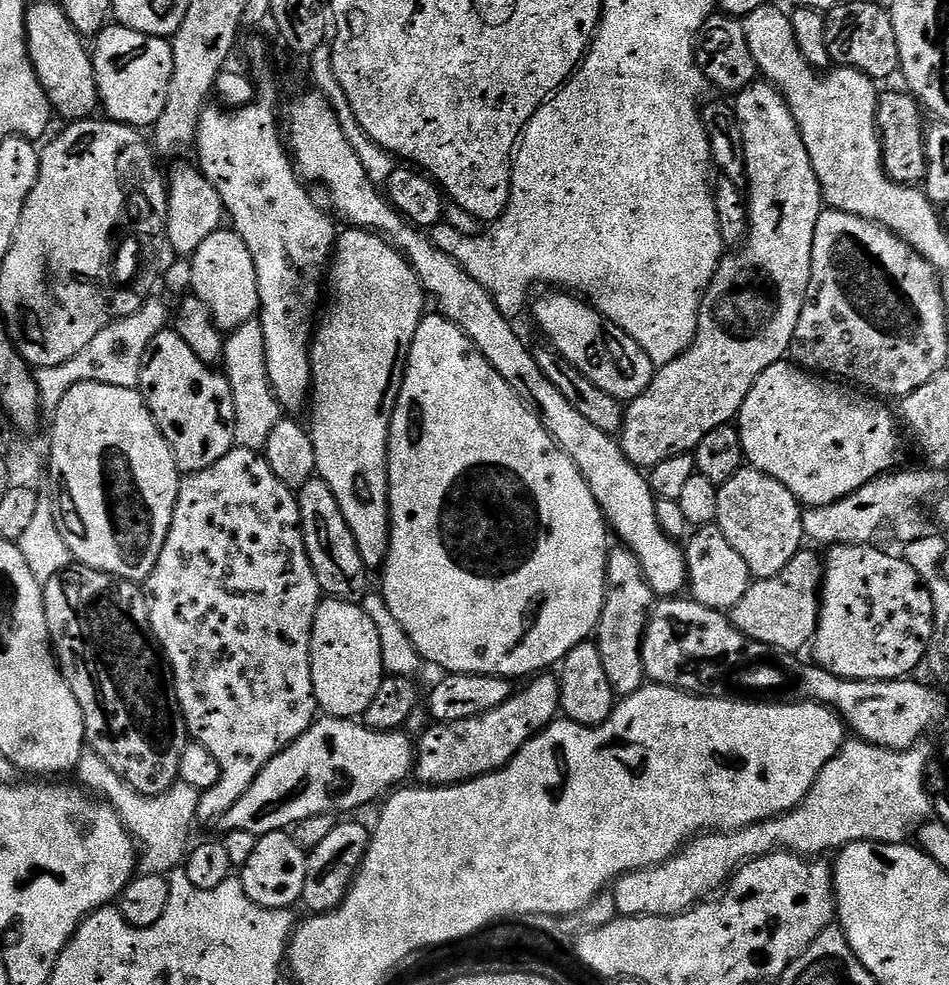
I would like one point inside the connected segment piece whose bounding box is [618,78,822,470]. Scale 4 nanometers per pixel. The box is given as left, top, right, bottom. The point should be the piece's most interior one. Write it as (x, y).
(746, 323)

